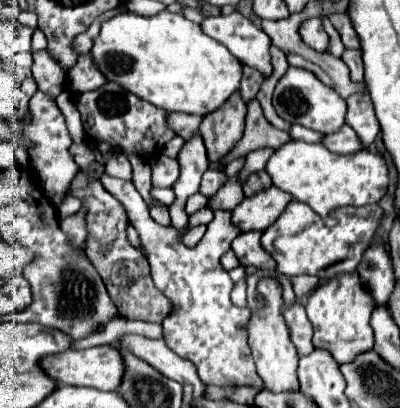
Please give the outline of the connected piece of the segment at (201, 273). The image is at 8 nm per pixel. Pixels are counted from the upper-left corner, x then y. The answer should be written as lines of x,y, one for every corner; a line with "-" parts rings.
103,174
101,184
125,206
127,216
147,250
153,282
173,302
173,312
161,322
165,344
177,356
191,360
199,378
209,386
251,384
263,390
263,382
255,372
255,362
247,344
247,320
251,312
249,308
239,308
229,300
233,280
219,262
219,258
231,248
231,240
241,234
231,220
231,210
215,210
215,218
209,222
205,236
197,246
189,248
179,240
173,226
161,226
149,216
149,206
133,182

